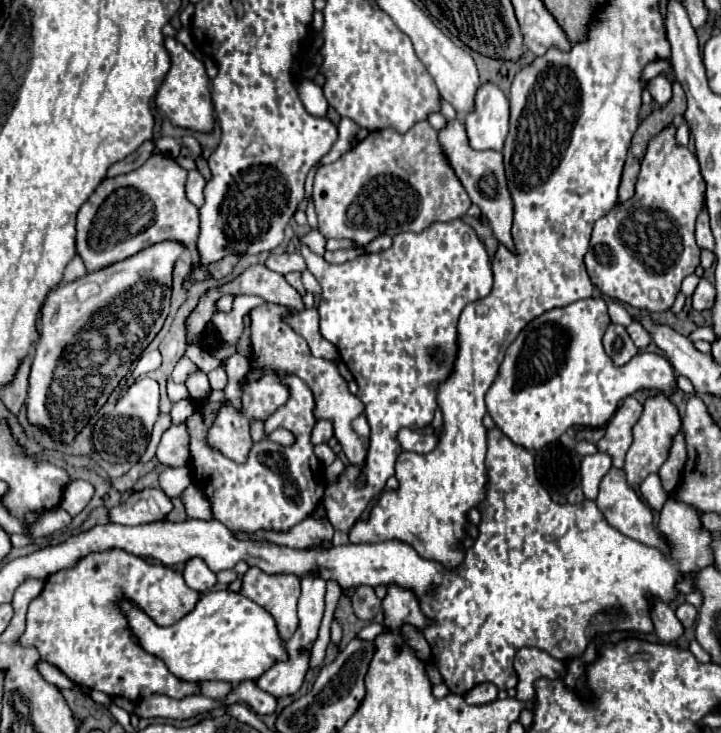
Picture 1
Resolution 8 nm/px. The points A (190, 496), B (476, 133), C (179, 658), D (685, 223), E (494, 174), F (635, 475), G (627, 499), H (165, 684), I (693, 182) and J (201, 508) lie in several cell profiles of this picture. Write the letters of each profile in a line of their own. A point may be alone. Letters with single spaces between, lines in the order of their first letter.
A J
B
C
D I
E
F
G
H

